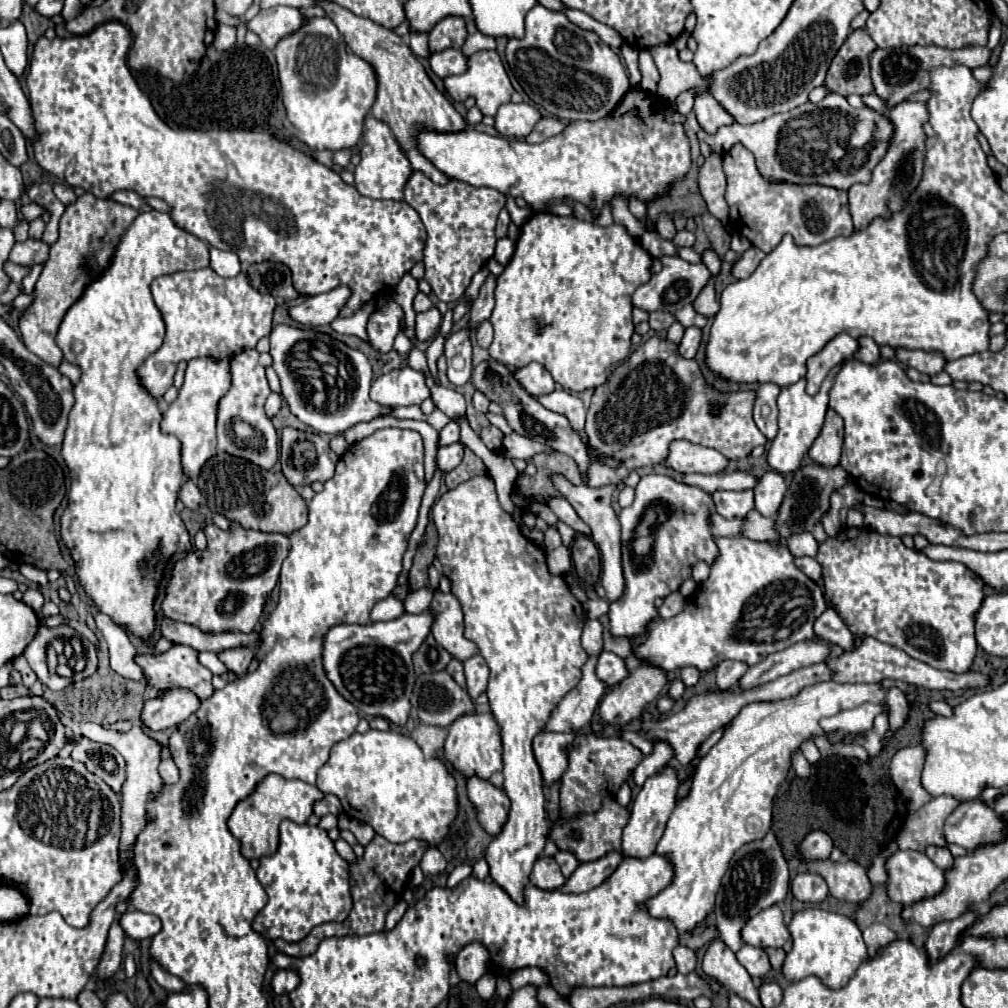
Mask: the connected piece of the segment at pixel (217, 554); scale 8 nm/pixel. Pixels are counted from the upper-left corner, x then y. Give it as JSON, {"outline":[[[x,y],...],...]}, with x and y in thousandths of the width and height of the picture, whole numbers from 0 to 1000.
{"outline":[[[229,519],[227,527],[219,527],[215,521],[203,523],[205,547],[188,547],[172,563],[172,572],[166,580],[166,590],[162,594],[162,606],[168,614],[193,620],[201,628],[251,628],[265,590],[275,580],[279,559],[287,549],[287,535],[279,529],[261,529],[251,525],[241,525],[237,519]]]}

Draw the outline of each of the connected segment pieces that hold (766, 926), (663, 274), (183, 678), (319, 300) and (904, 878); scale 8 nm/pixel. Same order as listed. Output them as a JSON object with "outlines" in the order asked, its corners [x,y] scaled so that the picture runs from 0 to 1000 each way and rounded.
{"outlines":[[[[767,898],[763,902],[751,906],[749,910],[745,910],[741,914],[741,918],[737,920],[735,930],[741,938],[747,938],[747,939],[775,941],[785,928],[777,916],[775,902],[771,898]]],[[[656,255],[658,267],[650,273],[646,273],[644,281],[632,285],[632,289],[628,291],[628,303],[640,307],[642,311],[646,309],[664,309],[668,311],[670,307],[684,303],[689,299],[689,295],[695,291],[695,287],[703,281],[705,271],[697,261],[682,261],[674,255]]],[[[174,640],[160,650],[136,650],[136,660],[156,684],[186,682],[199,695],[207,693],[211,688],[209,666],[197,658],[195,646],[186,640]]],[[[336,283],[328,287],[326,291],[316,291],[313,295],[307,295],[305,299],[293,303],[287,307],[289,314],[303,322],[324,322],[338,311],[340,303],[344,301],[344,295],[348,295],[348,287],[344,283]]],[[[890,844],[880,854],[880,886],[890,896],[910,896],[932,888],[938,880],[936,864],[910,844]]]]}

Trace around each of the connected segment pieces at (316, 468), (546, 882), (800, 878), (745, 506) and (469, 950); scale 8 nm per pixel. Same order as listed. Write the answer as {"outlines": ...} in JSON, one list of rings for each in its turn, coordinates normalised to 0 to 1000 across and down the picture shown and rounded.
{"outlines":[[[[285,424],[279,432],[277,457],[285,477],[295,483],[309,481],[311,477],[326,477],[336,453],[314,430],[301,430]]],[[[539,848],[529,858],[527,876],[535,882],[555,882],[555,880],[561,878],[561,870],[559,870],[553,854]]],[[[793,864],[785,874],[785,886],[797,896],[814,896],[822,888],[818,873],[805,864]]],[[[713,487],[707,491],[709,507],[719,515],[739,513],[747,505],[747,487]]],[[[467,936],[459,939],[453,947],[453,965],[459,973],[471,977],[475,969],[483,965],[483,955],[485,955],[485,945],[479,938]]]]}

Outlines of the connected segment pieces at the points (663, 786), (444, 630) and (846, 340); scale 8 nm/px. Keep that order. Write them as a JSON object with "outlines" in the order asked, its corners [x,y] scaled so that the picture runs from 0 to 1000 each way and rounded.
{"outlines":[[[[660,759],[654,767],[650,767],[648,771],[644,771],[640,775],[640,779],[636,781],[634,789],[630,791],[630,795],[626,799],[626,813],[618,824],[618,848],[642,850],[650,844],[654,830],[658,828],[658,822],[662,820],[662,814],[670,803],[672,781],[674,781],[672,765],[666,759]]],[[[432,588],[428,604],[432,606],[432,618],[428,622],[432,636],[455,656],[469,652],[473,642],[459,630],[459,606],[453,592],[449,588]]],[[[840,330],[830,332],[828,336],[824,336],[811,352],[801,356],[801,390],[803,392],[811,392],[813,384],[816,380],[816,376],[820,374],[820,370],[836,356],[846,356],[846,350],[850,348],[850,338],[846,334],[842,334]]]]}

